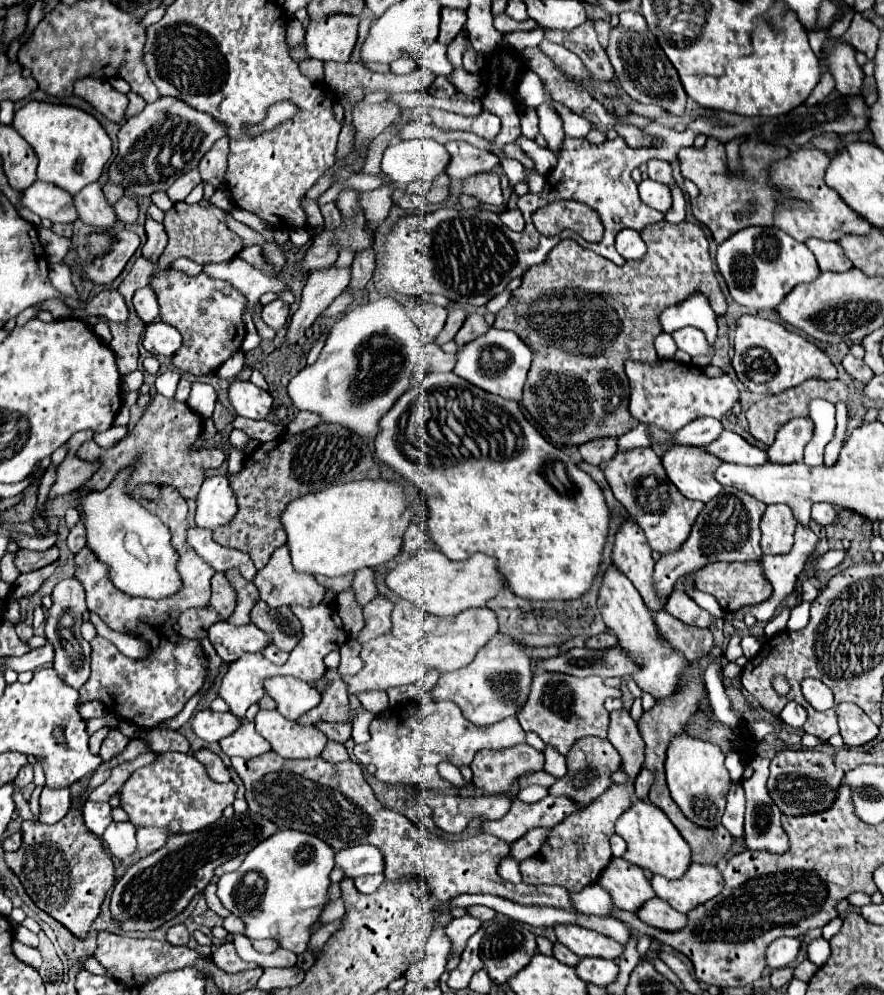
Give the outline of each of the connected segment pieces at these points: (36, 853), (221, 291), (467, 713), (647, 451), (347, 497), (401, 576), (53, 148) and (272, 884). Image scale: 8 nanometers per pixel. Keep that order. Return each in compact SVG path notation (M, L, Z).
M81 806L57 824L23 822L23 844L17 852L5 852L7 866L17 874L31 900L67 926L75 936L85 938L93 918L100 913L105 892L113 884L113 862L103 852L101 842L83 826Z
M165 270L155 274L149 286L157 292L161 320L175 326L183 336L181 348L171 356L175 368L191 372L195 376L213 374L241 348L241 342L245 338L245 324L241 320L241 314L247 300L243 294L239 294L239 290L235 290L235 286L225 280L215 280L203 272L199 276L187 276L179 270Z
M497 632L487 646L479 650L475 660L459 670L443 674L437 684L429 690L433 700L451 700L455 702L463 716L473 724L493 724L507 716L513 716L519 704L529 696L531 686L531 668L527 648L513 636Z
M651 446L617 452L617 456L605 468L605 478L613 490L613 496L643 528L651 550L667 554L681 548L681 544L689 538L691 526L699 516L703 502L689 500L675 488L675 484L665 474L661 458L653 452Z
M359 480L291 500L279 522L287 532L295 572L343 576L367 566L375 568L399 554L403 534L413 518L412 508L427 508L415 488L408 492L396 481Z
M421 550L407 562L395 566L387 574L385 584L403 600L421 606L421 610L439 616L453 616L473 606L485 606L505 588L505 576L499 572L497 558L483 552L477 552L467 560L449 560L439 550Z
M31 100L15 112L13 128L29 142L39 158L37 178L71 194L95 182L101 176L105 162L111 158L111 138L103 126L91 114L73 106Z
M279 830L259 842L235 872L219 878L217 896L229 912L245 922L247 938L275 938L281 948L303 954L309 942L309 926L317 922L327 904L333 856L333 848L311 834Z

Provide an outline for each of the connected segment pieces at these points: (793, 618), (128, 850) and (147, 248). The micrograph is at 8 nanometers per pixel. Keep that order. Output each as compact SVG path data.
M803 601L799 606L792 610L786 629L789 631L803 629L809 621L809 614L810 603Z
M111 822L103 834L111 852L119 858L131 858L135 852L135 826L131 822Z
M147 216L145 218L145 232L147 232L147 242L143 246L143 256L155 260L155 258L159 258L159 254L167 246L165 226L163 226L163 222L157 222L151 216Z

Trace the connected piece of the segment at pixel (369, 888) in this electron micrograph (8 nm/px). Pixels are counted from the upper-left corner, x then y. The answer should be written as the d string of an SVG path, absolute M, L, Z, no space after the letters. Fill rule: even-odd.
M373 874L373 876L361 876L355 880L355 888L361 894L373 894L381 884L383 884L383 874Z

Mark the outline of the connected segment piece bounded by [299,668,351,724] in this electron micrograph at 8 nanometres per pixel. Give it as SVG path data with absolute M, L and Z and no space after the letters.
M329 668L325 674L325 690L321 696L321 704L313 710L309 710L307 714L303 714L303 718L299 718L299 722L303 724L315 724L319 720L327 720L327 722L335 722L335 720L351 720L349 714L349 702L347 702L347 684L343 682L343 678L339 676L339 672L335 668Z

